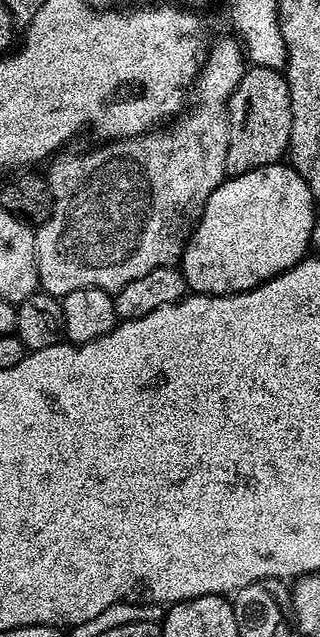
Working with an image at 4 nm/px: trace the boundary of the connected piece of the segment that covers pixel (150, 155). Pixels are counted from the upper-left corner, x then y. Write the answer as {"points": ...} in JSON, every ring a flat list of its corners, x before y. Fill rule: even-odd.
{"points":[[223,37,210,46,195,79,193,104,185,115,167,127,172,129,160,127,139,137,99,143,88,153,63,151,46,166,45,176,55,202,51,218,35,229,42,292,62,299,77,288,117,291,125,283,133,283,133,279,141,279,141,275,149,275,157,267,174,266,182,258,209,195,228,176,225,167,225,151,229,151,227,104,245,72,245,50,231,37]]}

